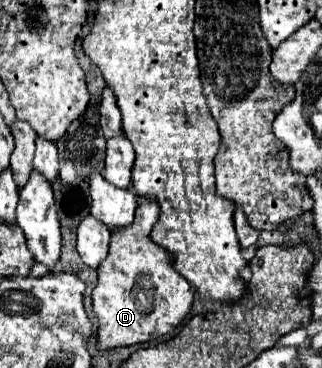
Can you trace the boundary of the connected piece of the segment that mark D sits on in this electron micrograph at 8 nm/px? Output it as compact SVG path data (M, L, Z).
M138 196L134 222L122 230L112 230L110 252L98 266L98 284L92 290L94 314L98 318L98 348L134 346L152 342L174 330L190 312L192 286L174 270L174 258L150 240L150 230L160 216L156 198Z

